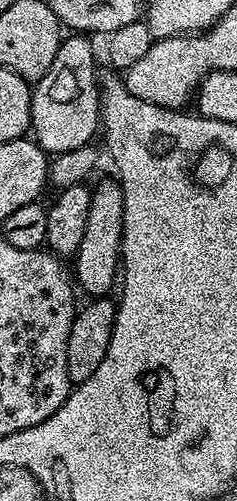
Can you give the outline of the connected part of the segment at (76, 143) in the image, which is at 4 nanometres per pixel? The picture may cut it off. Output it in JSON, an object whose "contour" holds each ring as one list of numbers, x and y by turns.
{"contour":[[86,35,68,37,60,43,53,66,49,66,31,93,30,131,35,143,48,154,77,150,91,144,91,135,101,128,101,84,97,76,95,80,95,52]]}

